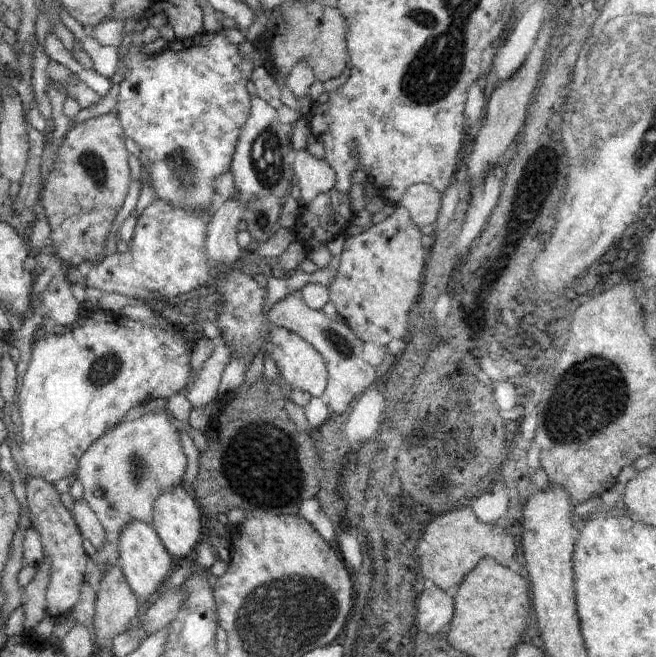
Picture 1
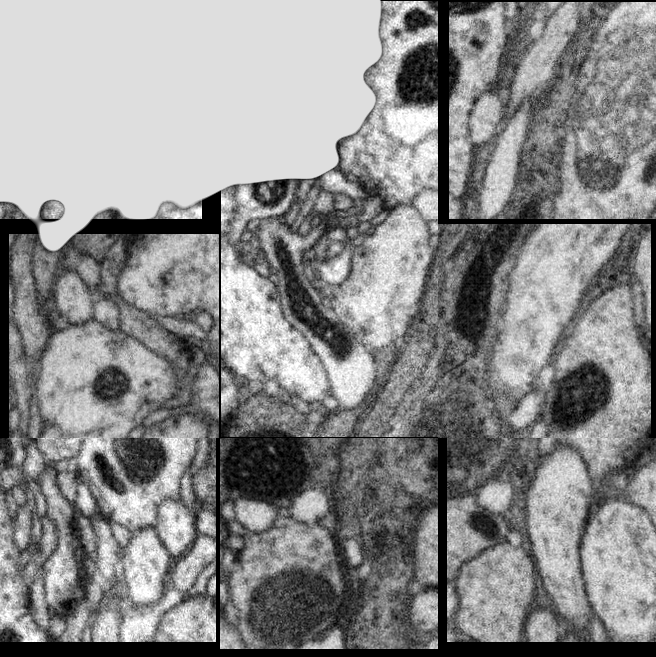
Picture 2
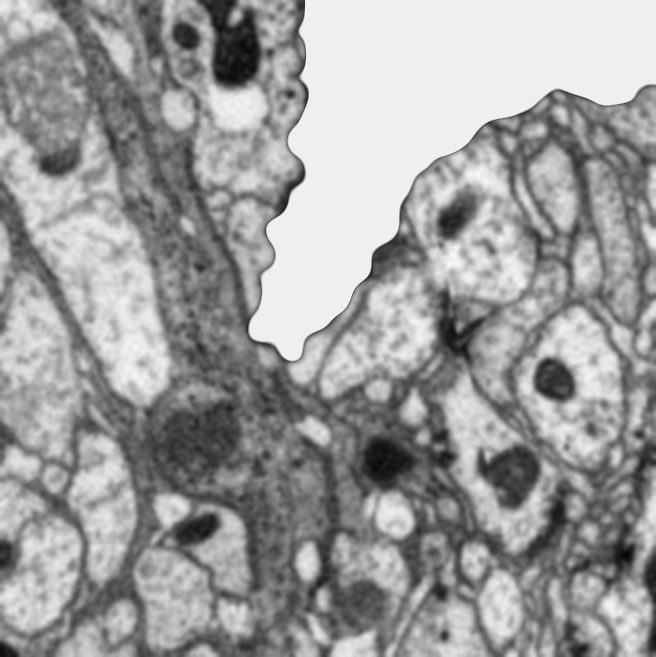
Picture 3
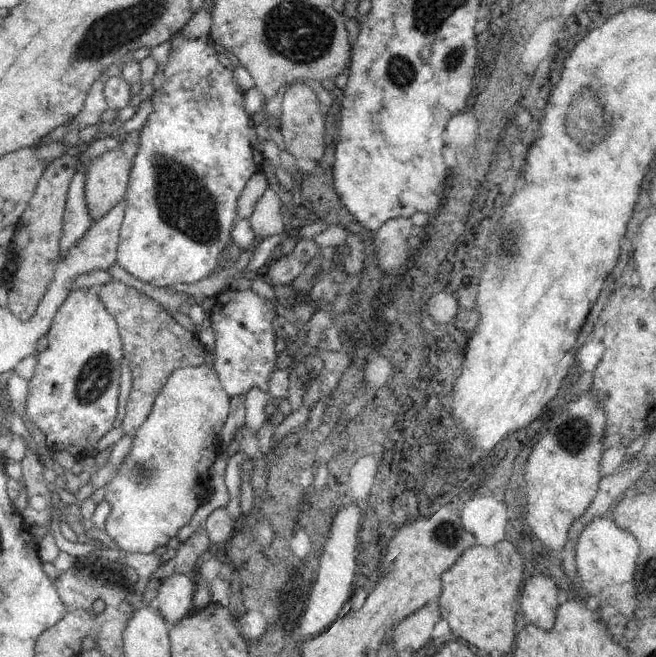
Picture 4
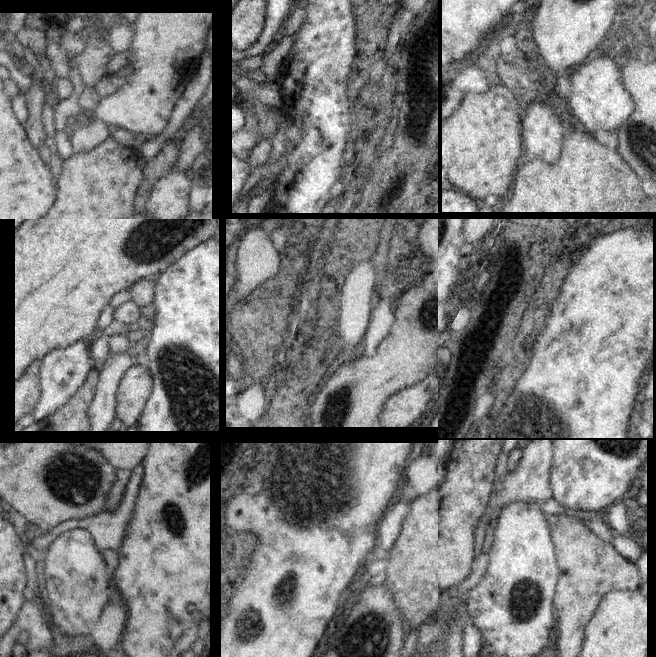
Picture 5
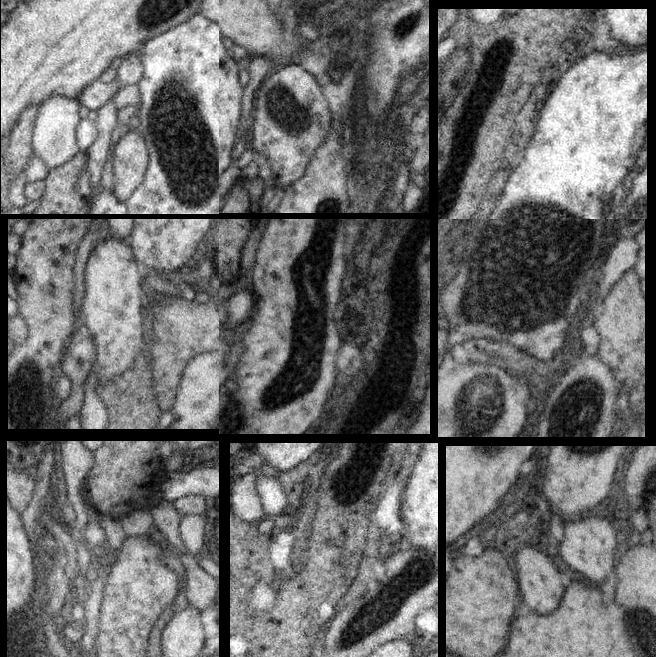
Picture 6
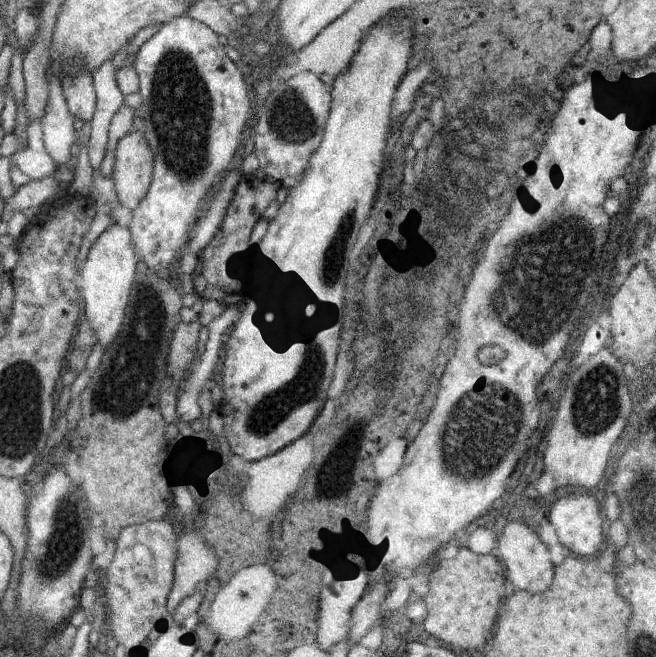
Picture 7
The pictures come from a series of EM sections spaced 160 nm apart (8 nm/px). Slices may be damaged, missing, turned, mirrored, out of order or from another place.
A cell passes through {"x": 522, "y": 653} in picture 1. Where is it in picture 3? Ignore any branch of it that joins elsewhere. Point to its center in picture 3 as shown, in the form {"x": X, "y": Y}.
{"x": 121, "y": 616}

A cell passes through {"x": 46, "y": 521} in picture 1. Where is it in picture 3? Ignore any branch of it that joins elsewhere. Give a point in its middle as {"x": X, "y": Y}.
{"x": 594, "y": 644}

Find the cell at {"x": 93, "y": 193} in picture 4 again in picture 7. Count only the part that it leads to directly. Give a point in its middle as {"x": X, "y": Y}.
{"x": 134, "y": 166}

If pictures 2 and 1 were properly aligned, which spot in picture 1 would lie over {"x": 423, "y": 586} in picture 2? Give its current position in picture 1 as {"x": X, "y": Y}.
{"x": 422, "y": 595}

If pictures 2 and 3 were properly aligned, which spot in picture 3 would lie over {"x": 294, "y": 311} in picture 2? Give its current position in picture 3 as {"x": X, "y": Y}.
{"x": 361, "y": 303}

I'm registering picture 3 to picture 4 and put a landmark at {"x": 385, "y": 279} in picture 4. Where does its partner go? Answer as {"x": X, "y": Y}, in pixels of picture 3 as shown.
{"x": 261, "y": 263}

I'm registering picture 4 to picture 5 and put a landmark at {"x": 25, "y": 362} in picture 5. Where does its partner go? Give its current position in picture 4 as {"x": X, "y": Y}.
{"x": 8, "y": 147}

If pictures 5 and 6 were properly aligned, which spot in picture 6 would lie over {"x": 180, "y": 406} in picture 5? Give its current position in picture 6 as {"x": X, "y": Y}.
{"x": 170, "y": 179}

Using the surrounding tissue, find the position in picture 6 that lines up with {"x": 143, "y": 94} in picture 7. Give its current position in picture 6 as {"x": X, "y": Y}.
{"x": 143, "y": 89}

